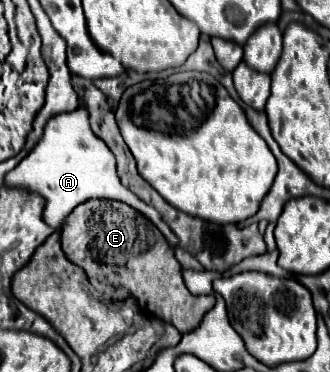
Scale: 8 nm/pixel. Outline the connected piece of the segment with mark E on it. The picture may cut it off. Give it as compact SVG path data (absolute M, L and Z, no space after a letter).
M88 200L88 202L80 204L78 208L74 208L74 212L64 220L60 244L62 244L66 258L72 264L84 268L90 284L94 288L98 288L106 296L106 300L116 302L116 300L134 296L142 310L146 310L148 314L156 316L162 322L170 322L180 334L194 330L200 324L202 316L216 302L214 296L192 296L188 292L188 288L184 286L184 280L182 280L182 268L180 268L178 260L174 258L172 246L166 242L166 238L160 234L160 230L150 220L146 220L140 212L136 212L134 208L130 208L122 202Z

